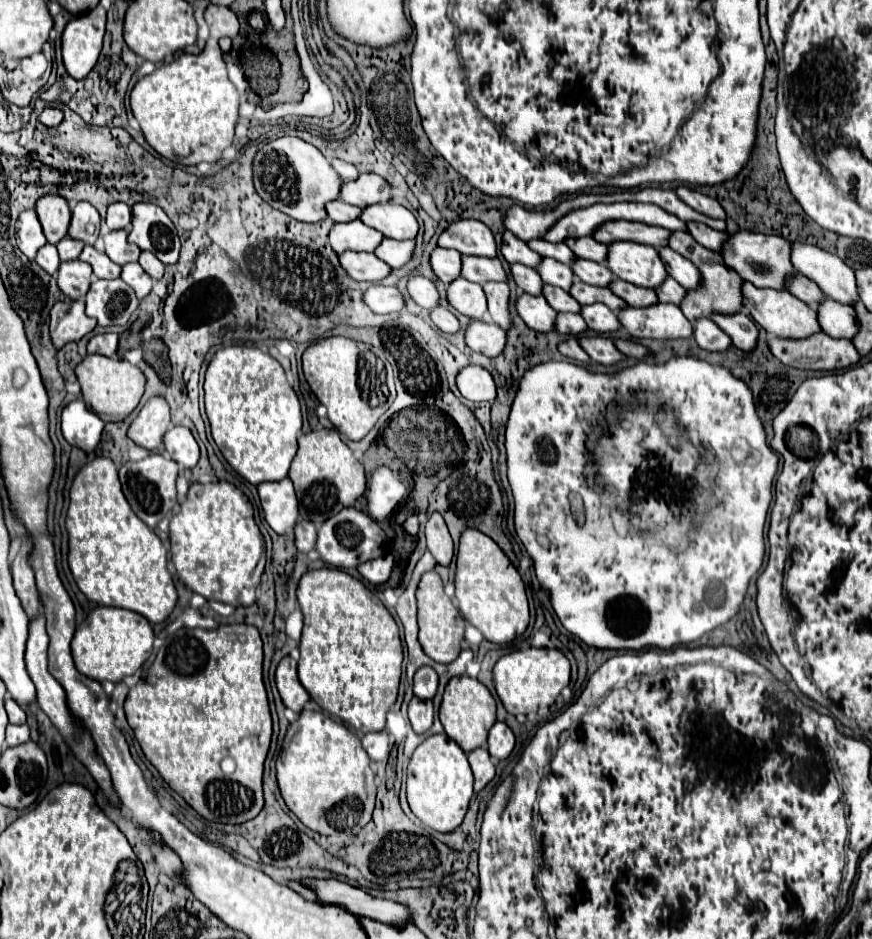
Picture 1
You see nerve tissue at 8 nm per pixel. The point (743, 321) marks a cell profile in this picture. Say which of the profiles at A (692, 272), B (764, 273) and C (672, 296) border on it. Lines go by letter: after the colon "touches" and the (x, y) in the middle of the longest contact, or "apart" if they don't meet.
A: apart
B: apart
C: apart

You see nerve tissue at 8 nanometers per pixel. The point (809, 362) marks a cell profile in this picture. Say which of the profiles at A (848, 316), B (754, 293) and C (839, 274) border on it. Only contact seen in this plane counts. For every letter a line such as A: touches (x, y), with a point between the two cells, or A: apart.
A: touches (835, 337)
B: touches (793, 338)
C: apart

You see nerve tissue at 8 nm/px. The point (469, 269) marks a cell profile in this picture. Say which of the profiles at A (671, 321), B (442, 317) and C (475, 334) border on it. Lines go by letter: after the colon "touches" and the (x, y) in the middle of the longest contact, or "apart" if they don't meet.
A: apart
B: apart
C: apart

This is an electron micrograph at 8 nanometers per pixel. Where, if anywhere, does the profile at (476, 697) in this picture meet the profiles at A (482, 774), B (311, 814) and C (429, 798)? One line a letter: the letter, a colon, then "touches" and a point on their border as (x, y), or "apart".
A: touches (476, 748)
B: apart
C: touches (455, 742)

